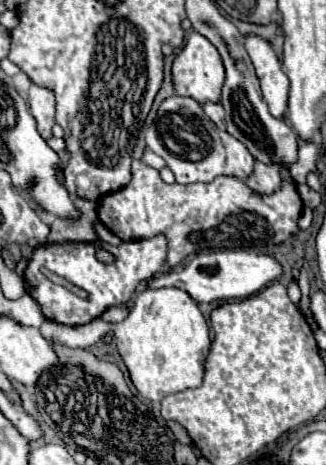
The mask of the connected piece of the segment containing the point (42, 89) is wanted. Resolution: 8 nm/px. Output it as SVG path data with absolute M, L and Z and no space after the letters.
M32 84L28 90L28 104L30 104L30 112L38 122L38 132L40 136L46 140L52 136L52 126L54 126L54 92L46 86L38 86Z

